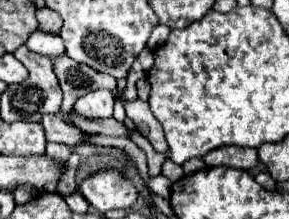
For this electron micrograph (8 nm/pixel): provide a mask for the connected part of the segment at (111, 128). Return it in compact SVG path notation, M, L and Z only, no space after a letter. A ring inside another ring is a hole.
M73 110L67 116L69 116L69 122L83 132L107 134L107 136L127 136L123 122L117 122L115 118L77 118Z

